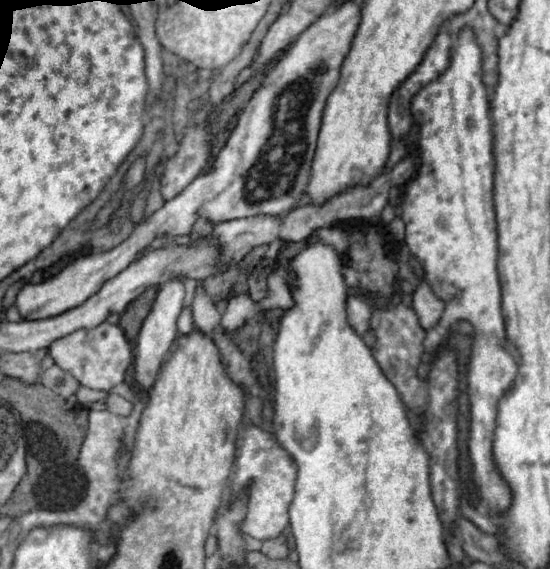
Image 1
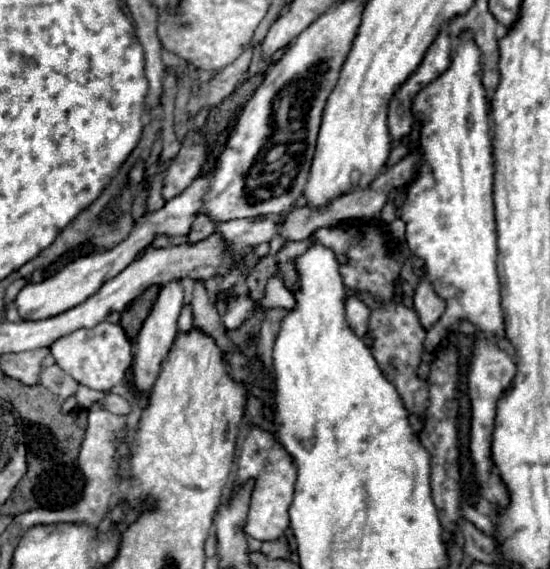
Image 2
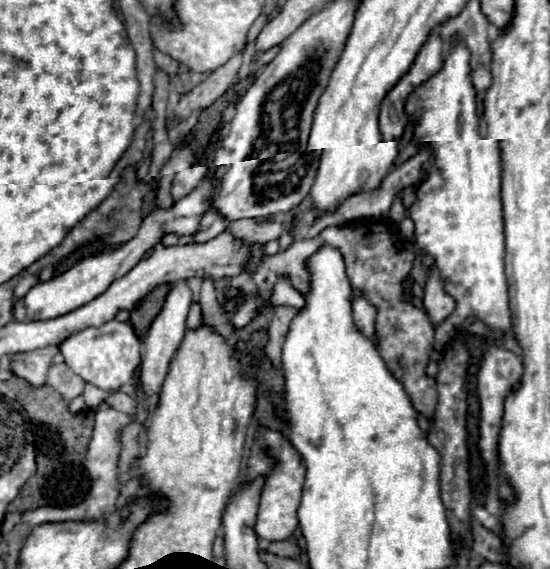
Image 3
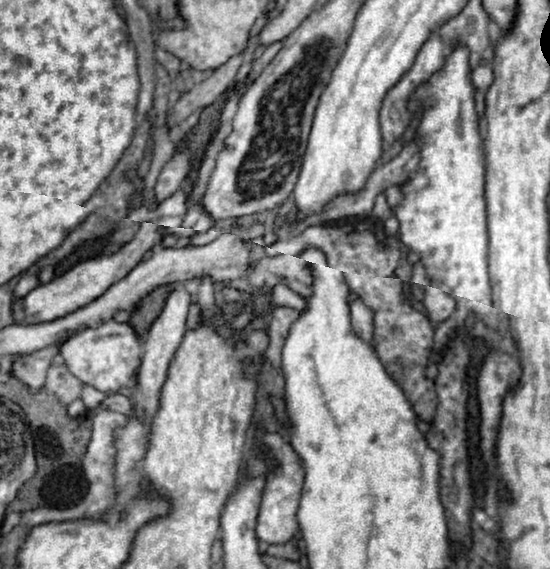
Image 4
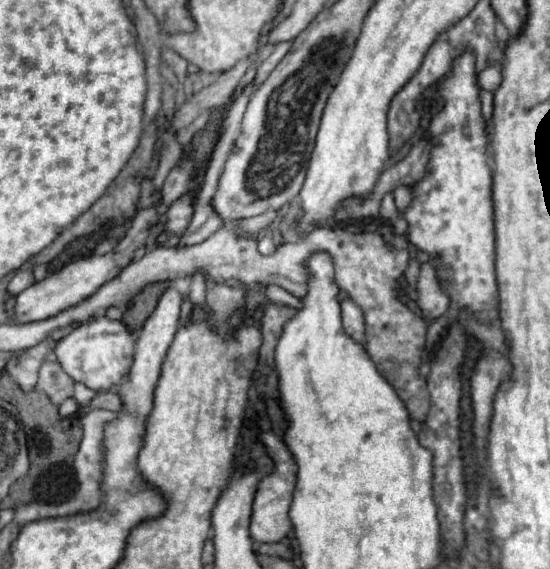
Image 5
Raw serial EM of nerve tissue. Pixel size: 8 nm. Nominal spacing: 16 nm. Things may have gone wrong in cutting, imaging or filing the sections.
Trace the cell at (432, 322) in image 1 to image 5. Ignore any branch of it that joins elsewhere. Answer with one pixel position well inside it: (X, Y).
(433, 302)

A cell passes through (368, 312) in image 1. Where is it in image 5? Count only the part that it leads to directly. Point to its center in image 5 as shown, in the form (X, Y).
(353, 319)

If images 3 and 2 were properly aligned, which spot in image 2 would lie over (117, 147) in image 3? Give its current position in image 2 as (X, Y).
(125, 146)

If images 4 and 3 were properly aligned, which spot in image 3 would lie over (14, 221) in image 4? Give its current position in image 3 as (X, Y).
(14, 218)

